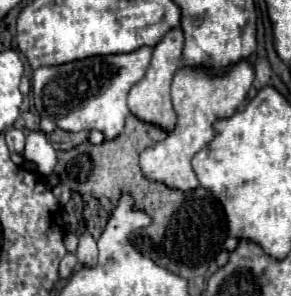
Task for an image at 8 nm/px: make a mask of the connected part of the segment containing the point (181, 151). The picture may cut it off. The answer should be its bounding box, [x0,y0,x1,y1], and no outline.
[140,60,254,190]

